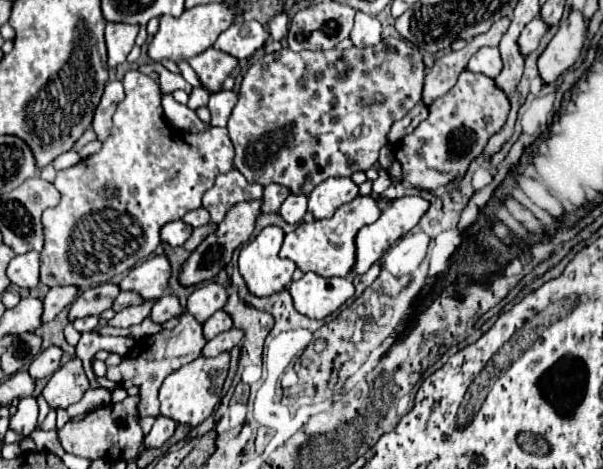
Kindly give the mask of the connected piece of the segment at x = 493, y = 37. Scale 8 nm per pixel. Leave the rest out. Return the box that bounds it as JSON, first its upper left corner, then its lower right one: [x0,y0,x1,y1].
[423,17,509,105]

